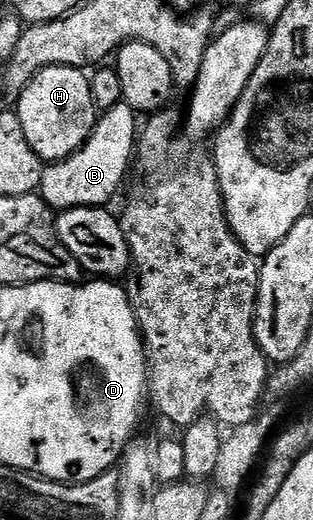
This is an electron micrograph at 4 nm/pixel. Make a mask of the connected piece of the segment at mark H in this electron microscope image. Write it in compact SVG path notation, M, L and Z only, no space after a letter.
M68 65L40 69L20 95L17 112L21 127L25 127L25 139L29 139L29 147L37 151L41 160L45 163L63 161L90 139L95 126L97 110L93 103L91 78L84 70Z

